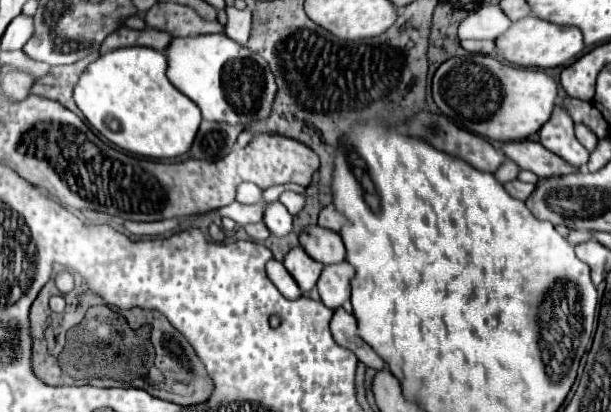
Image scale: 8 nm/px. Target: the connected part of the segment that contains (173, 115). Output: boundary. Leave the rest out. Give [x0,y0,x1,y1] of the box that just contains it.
[73,46,201,158]

